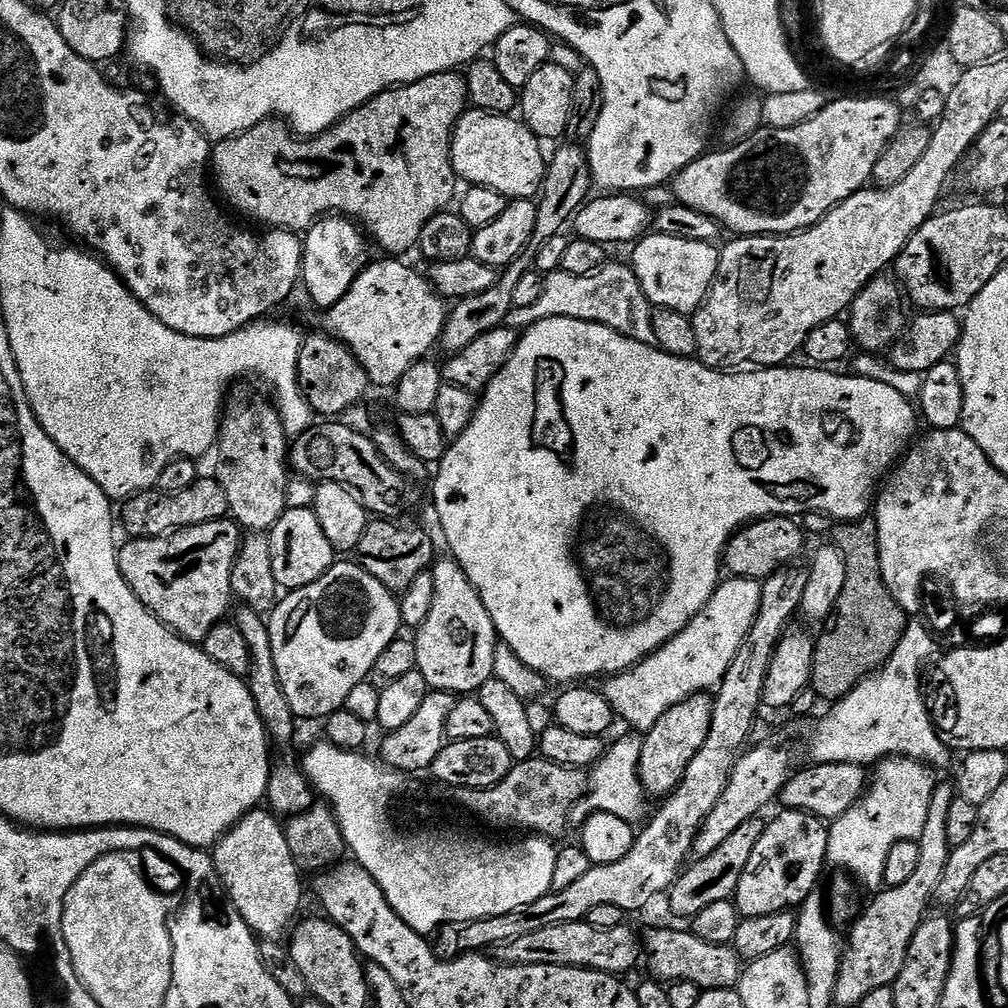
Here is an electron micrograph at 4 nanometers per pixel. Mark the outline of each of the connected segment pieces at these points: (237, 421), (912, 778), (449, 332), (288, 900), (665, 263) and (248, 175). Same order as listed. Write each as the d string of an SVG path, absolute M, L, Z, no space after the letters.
M252 400L249 404L227 405L220 422L218 453L221 464L214 472L214 479L226 490L226 502L231 519L248 532L271 533L272 527L282 518L285 508L289 507L288 481L290 479L290 438L284 432L284 419L275 403Z
M904 757L880 761L874 771L863 799L831 823L827 863L850 873L862 886L876 892L883 887L890 850L900 841L919 841L938 780L929 765Z
M564 142L560 146L561 148L553 156L551 153L550 163L544 173L544 183L540 190L536 209L534 234L530 238L527 250L499 273L495 286L489 290L484 290L482 294L455 301L440 335L438 348L439 351L444 351L444 354L448 356L458 354L462 350L466 350L466 346L470 346L482 334L489 333L490 330L503 325L506 314L513 308L514 291L517 283L522 279L522 274L533 271L536 263L536 252L542 250L542 245L548 239L561 235L563 228L560 227L567 220L569 223L589 199L590 193L588 191L593 191L594 185L587 151L576 142Z
M253 810L247 812L214 848L214 872L224 886L227 899L239 910L246 926L265 940L280 940L289 935L301 915L300 903L304 900L302 873L294 862L294 854L290 854L290 842L284 829L285 825L271 811Z
M648 234L635 241L632 250L630 267L653 306L694 314L704 305L704 299L708 297L708 292L712 289L712 283L718 274L720 248L716 244Z
M459 71L430 74L430 78L422 78L417 84L401 84L399 88L387 88L382 94L378 94L372 100L367 100L360 108L355 108L352 113L339 120L335 126L325 130L321 136L301 138L279 118L269 118L258 122L258 126L241 132L235 139L219 141L213 147L210 172L214 177L214 184L218 192L218 187L220 187L221 193L219 192L219 195L225 201L228 199L238 211L245 212L250 219L264 224L260 226L267 226L272 230L303 234L325 214L343 214L355 221L357 225L362 226L363 231L373 241L376 239L388 251L385 253L404 254L400 252L408 252L411 248L413 251L419 245L422 226L426 226L426 222L430 222L430 218L434 218L440 212L445 211L451 205L448 203L452 199L452 203L457 199L458 188L456 192L456 184L458 185L458 177L452 165L452 135L456 129L456 123L464 115L469 104L468 81Z

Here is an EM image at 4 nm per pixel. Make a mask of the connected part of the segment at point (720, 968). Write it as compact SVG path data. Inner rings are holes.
M660 928L646 936L646 964L653 977L660 982L694 982L701 990L735 989L740 983L742 961L735 947L723 944L714 946L710 942L702 942L690 930L679 932L676 928Z

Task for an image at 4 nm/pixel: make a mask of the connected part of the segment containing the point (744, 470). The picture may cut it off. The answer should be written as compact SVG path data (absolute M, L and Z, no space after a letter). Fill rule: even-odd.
M556 317L556 318L546 318L546 319L545 319L545 320L544 320L544 321L538 321L538 323L536 323L536 324L534 324L534 325L531 325L531 326L530 326L530 327L528 327L528 328L526 328L526 329L524 329L524 330L523 330L523 332L522 332L522 335L521 335L521 336L520 336L520 337L519 337L519 339L517 339L517 341L516 341L516 348L515 348L515 349L514 349L514 350L513 350L513 352L512 352L512 357L510 357L510 359L509 359L509 360L508 360L508 361L507 361L507 362L506 362L506 366L502 366L502 370L498 370L498 374L497 374L497 375L496 375L496 376L495 376L495 377L494 377L494 378L493 378L493 380L492 380L492 381L491 381L491 382L490 382L490 386L489 386L489 387L488 387L488 388L487 388L487 390L486 390L486 391L484 391L484 393L482 393L482 395L481 395L481 396L480 396L480 397L479 397L479 400L478 400L478 403L477 403L477 406L476 406L476 413L475 413L475 414L474 414L474 418L473 418L473 419L472 419L472 421L471 421L471 422L470 422L470 426L466 426L466 430L465 430L465 431L464 431L464 433L463 433L463 434L462 434L462 435L461 435L461 436L459 436L459 437L458 437L458 439L457 439L457 440L453 440L453 441L451 441L451 443L449 443L449 444L448 444L448 445L447 445L447 447L445 447L445 449L444 449L444 456L443 456L443 457L442 457L442 458L441 458L441 459L440 459L440 462L439 462L439 465L438 465L438 467L437 467L437 468L436 468L436 469L435 469L435 472L434 472L434 480L435 480L435 476L436 476L436 485L434 485L434 486L433 486L433 488L432 488L432 500L433 500L433 502L434 502L434 503L436 503L436 516L437 516L437 518L438 518L438 519L440 519L440 528L441 528L441 530L442 530L442 531L444 531L444 540L445 540L445 542L446 542L446 543L448 543L448 548L449 548L449 550L450 550L450 551L452 551L452 552L449 552L449 553L450 553L450 556L451 556L451 559L453 559L453 560L456 560L456 561L457 561L457 562L459 562L459 563L460 563L460 565L461 565L461 566L462 566L462 570L463 570L463 571L464 571L464 572L465 572L465 573L466 573L466 575L467 575L467 576L468 576L468 577L469 577L469 578L470 578L470 582L471 582L471 583L472 583L472 584L473 584L473 585L474 585L474 587L476 587L476 589L477 589L477 590L478 590L478 594L479 594L479 595L480 595L480 597L481 597L481 598L482 598L482 602L483 602L483 603L484 603L484 605L485 605L485 606L486 606L486 610L487 610L487 611L488 611L488 613L489 613L489 614L490 614L490 618L491 618L491 619L492 619L492 621L493 621L493 622L494 622L494 626L495 626L495 627L496 627L496 634L497 634L497 637L499 637L499 639L500 639L500 640L501 640L501 641L503 641L503 643L505 643L505 644L508 644L508 645L509 645L509 646L510 646L510 650L514 650L514 654L518 654L518 658L522 658L522 662L526 662L526 666L530 666L530 670L534 670L534 671L535 671L535 672L537 672L537 673L538 673L538 674L542 674L542 675L543 675L543 676L544 676L544 678L545 678L545 681L548 681L548 682L552 682L552 680L557 680L557 682L558 682L558 683L560 683L560 686L564 686L564 685L567 685L567 684L568 684L568 683L569 683L569 682L588 682L588 681L591 681L591 680L588 680L588 679L590 679L590 678L591 678L591 676L600 676L600 677L599 677L599 678L607 678L607 677L609 677L609 676L611 676L611 675L613 675L613 674L615 674L615 673L618 673L618 672L627 672L627 671L628 671L628 669L630 669L630 668L633 668L633 667L634 667L634 665L635 665L635 664L638 664L638 663L640 663L640 661L641 661L641 660L645 660L645 658L647 658L647 656L649 656L649 655L650 655L650 654L654 654L654 653L655 653L655 652L657 652L657 650L659 650L659 648L661 648L661 647L662 647L662 645L664 645L664 644L665 644L665 643L666 643L666 642L670 642L670 640L671 640L671 639L672 639L672 638L674 638L674 637L675 637L675 636L676 636L676 635L677 635L677 634L679 634L679 632L681 632L681 631L682 631L682 630L686 630L686 626L687 626L687 625L688 625L688 623L689 623L689 622L691 622L691 621L692 621L692 619L693 619L693 618L694 618L694 614L698 614L698 610L702 610L702 606L706 606L706 602L710 602L710 598L711 598L711 597L712 597L712 595L713 595L713 594L714 594L714 590L715 590L715 589L716 589L716 587L718 587L718 585L719 585L719 584L720 584L720 582L721 582L721 579L722 579L722 561L723 561L723 559L724 559L724 548L725 548L725 546L727 546L727 545L728 545L728 541L729 541L729 540L731 540L731 539L732 539L732 537L733 537L733 536L735 536L735 535L736 535L736 533L737 533L737 532L739 532L739 531L740 531L740 529L741 529L741 528L743 528L743 527L745 527L745 526L747 526L747 525L749 525L749 524L751 524L751 523L752 523L752 521L754 521L754 520L762 520L762 519L764 519L764 517L766 517L766 516L786 516L786 517L789 517L789 518L803 518L803 517L804 517L804 515L806 515L806 514L807 514L807 513L808 513L808 512L825 512L825 513L826 513L826 514L827 514L827 516L830 516L830 517L832 517L832 519L833 519L833 521L836 521L836 522L847 522L847 521L850 521L850 520L863 520L863 519L865 519L865 517L867 517L867 516L868 516L868 515L869 515L869 512L870 512L870 509L871 509L871 508L872 508L872 507L873 507L873 504L874 504L874 497L875 497L875 496L876 496L876 495L877 495L877 492L878 492L878 489L879 489L879 488L880 488L880 487L881 487L881 484L882 484L882 481L883 481L883 480L884 480L884 479L885 479L885 477L887 477L887 476L888 476L888 475L889 475L889 472L890 472L890 469L891 469L891 468L892 468L892 467L893 467L893 465L895 465L895 464L896 464L896 463L897 463L897 461L899 461L899 460L900 460L900 459L901 459L901 457L903 457L903 455L904 455L904 453L905 453L905 451L906 451L906 449L907 449L907 448L908 448L908 447L909 447L909 445L911 445L911 444L912 444L912 443L913 443L913 440L914 440L914 437L915 437L915 436L916 436L916 435L917 435L917 432L916 432L916 420L917 420L917 424L918 424L918 412L917 412L917 409L916 409L916 408L915 408L915 407L914 407L914 404L913 404L913 401L912 401L912 400L911 400L911 399L909 399L909 397L907 397L907 396L903 396L903 395L902 395L902 394L900 394L900 393L899 393L899 392L898 392L898 390L894 390L894 387L892 387L892 386L891 386L891 384L890 384L890 383L889 383L889 381L888 381L888 380L887 380L887 379L884 379L884 380L883 380L883 378L877 378L877 379L874 379L874 380L871 380L871 379L870 379L870 378L868 378L868 377L860 377L860 376L856 376L856 375L853 375L853 374L845 374L845 375L846 375L846 376L839 376L839 374L838 374L838 373L836 373L836 372L839 372L839 371L836 371L836 370L825 370L825 369L824 369L824 368L823 368L823 367L820 367L820 366L803 366L803 367L804 367L804 368L792 368L792 367L793 367L793 366L777 366L777 367L775 367L775 368L762 368L762 369L759 369L759 370L717 370L717 369L715 369L715 368L708 368L708 367L706 367L706 365L705 365L705 364L702 364L702 363L700 363L700 361L699 361L699 359L696 359L696 358L678 358L678 357L677 357L677 356L671 356L671 355L670 355L670 354L666 354L666 353L665 353L665 352L664 352L664 351L663 351L663 350L661 350L661 349L660 349L660 348L657 348L657 347L652 347L652 346L650 346L650 345L643 345L643 344L642 344L642 343L641 343L641 342L636 342L636 341L634 341L634 340L633 340L633 339L631 339L631 338L626 338L626 337L623 337L623 336L622 336L622 334L618 334L618 333L616 333L616 332L615 332L615 331L614 331L614 330L612 330L612 329L608 329L608 328L607 328L607 326L605 326L605 325L600 325L600 324L596 324L596 323L595 323L595 322L594 322L594 321L578 321L578 320L575 320L575 319L574 319L574 318L570 318L570 317Z

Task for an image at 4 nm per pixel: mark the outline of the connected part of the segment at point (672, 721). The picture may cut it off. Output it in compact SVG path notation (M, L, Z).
M708 694L691 696L686 702L678 702L644 736L644 745L640 755L640 781L649 797L667 798L682 782L686 766L694 762L694 754L702 750L706 734L710 734L713 697Z

